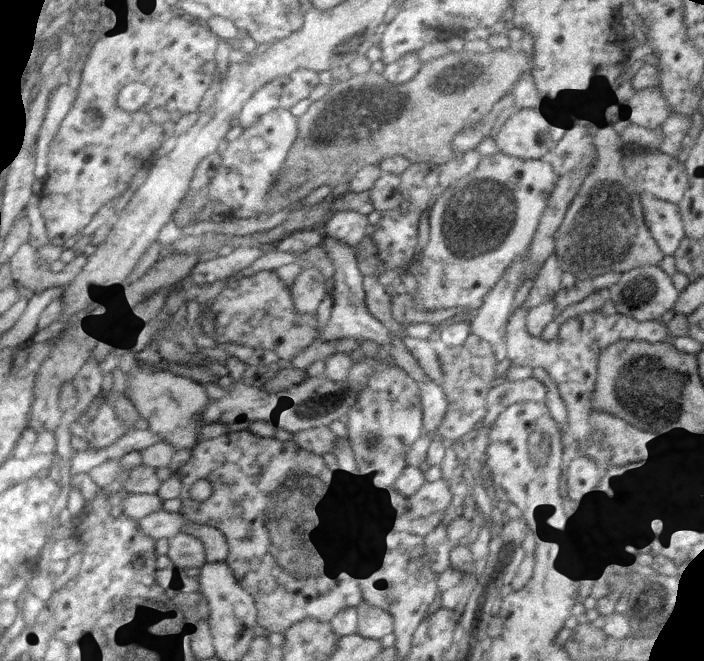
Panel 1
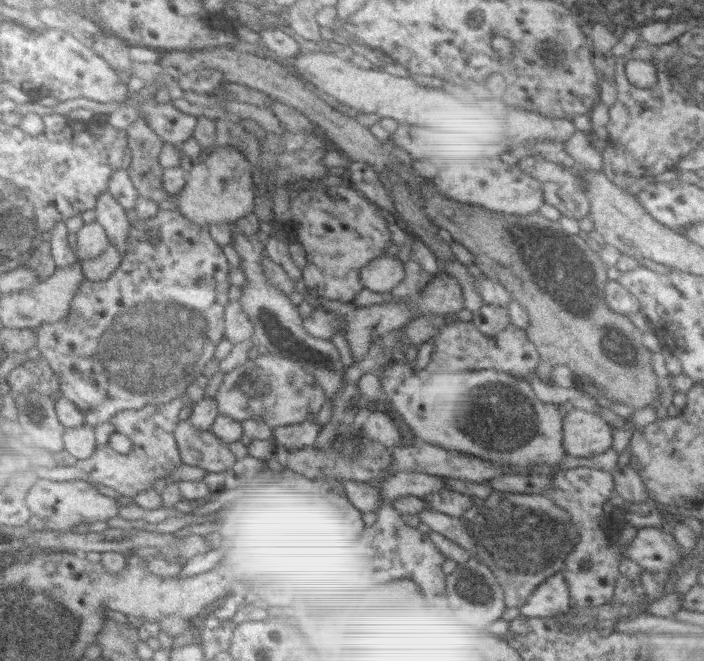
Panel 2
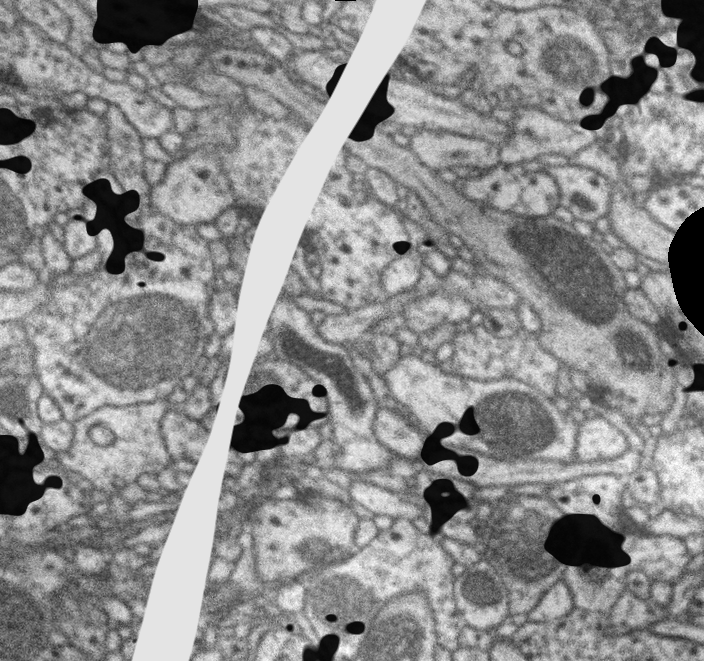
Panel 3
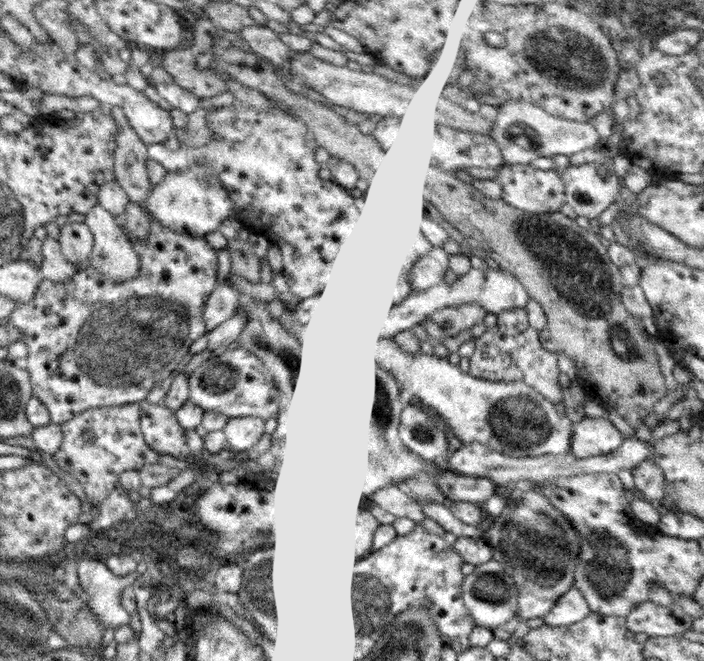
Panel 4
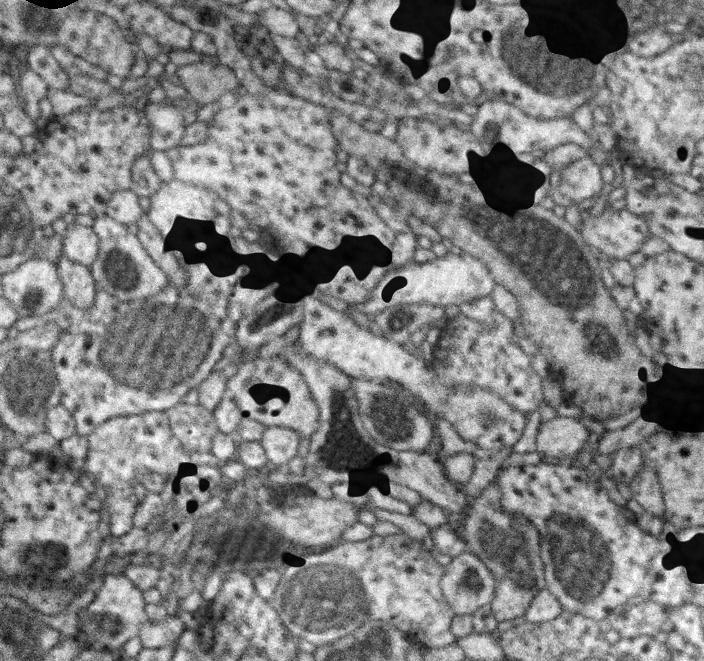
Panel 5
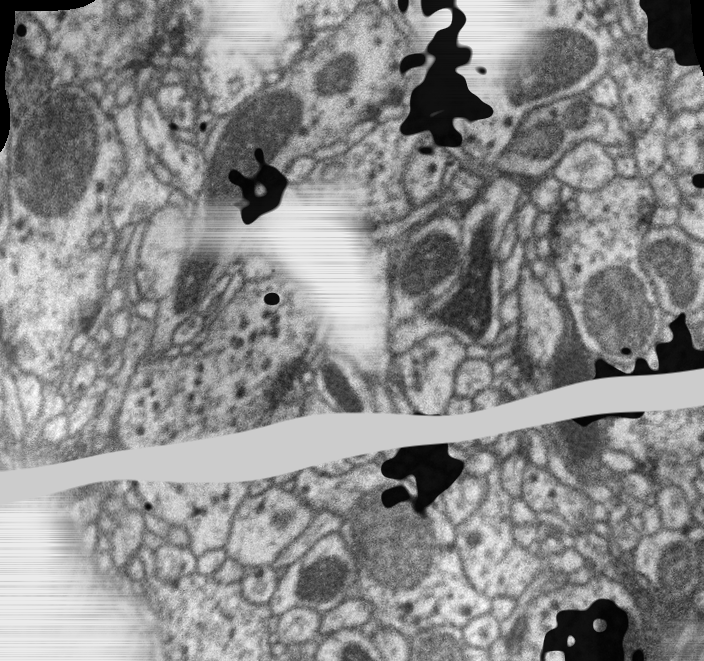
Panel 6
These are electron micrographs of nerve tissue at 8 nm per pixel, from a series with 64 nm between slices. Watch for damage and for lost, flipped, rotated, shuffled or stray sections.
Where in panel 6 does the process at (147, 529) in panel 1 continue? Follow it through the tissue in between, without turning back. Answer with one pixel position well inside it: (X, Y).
(320, 579)

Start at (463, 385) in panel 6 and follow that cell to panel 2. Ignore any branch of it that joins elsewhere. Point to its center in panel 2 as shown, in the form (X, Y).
(302, 436)

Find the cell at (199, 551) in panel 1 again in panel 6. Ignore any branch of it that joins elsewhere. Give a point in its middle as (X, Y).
(300, 624)

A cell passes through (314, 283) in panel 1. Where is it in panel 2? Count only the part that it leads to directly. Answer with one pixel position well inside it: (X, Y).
(382, 275)

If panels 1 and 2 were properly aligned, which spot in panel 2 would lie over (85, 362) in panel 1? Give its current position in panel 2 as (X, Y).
(241, 86)

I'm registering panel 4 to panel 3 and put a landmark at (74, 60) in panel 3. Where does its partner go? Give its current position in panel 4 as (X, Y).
(86, 67)

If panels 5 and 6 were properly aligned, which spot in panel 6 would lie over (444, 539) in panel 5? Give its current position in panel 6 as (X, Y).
(546, 195)

